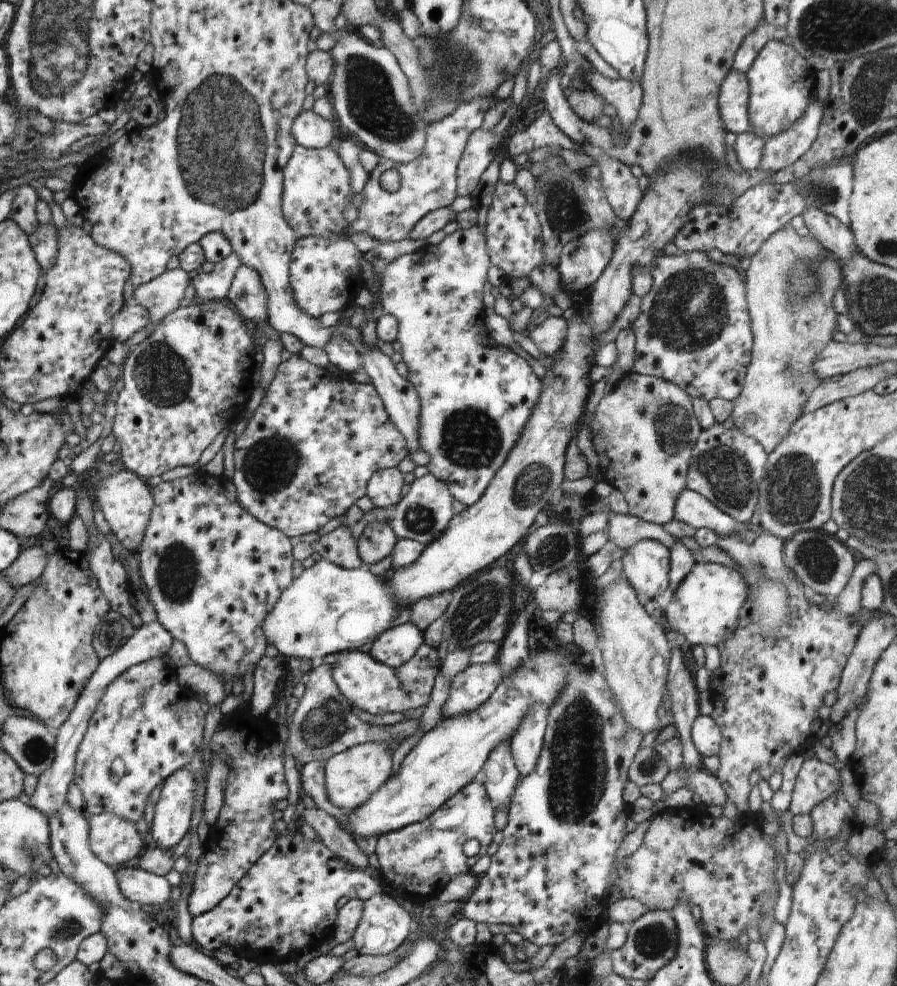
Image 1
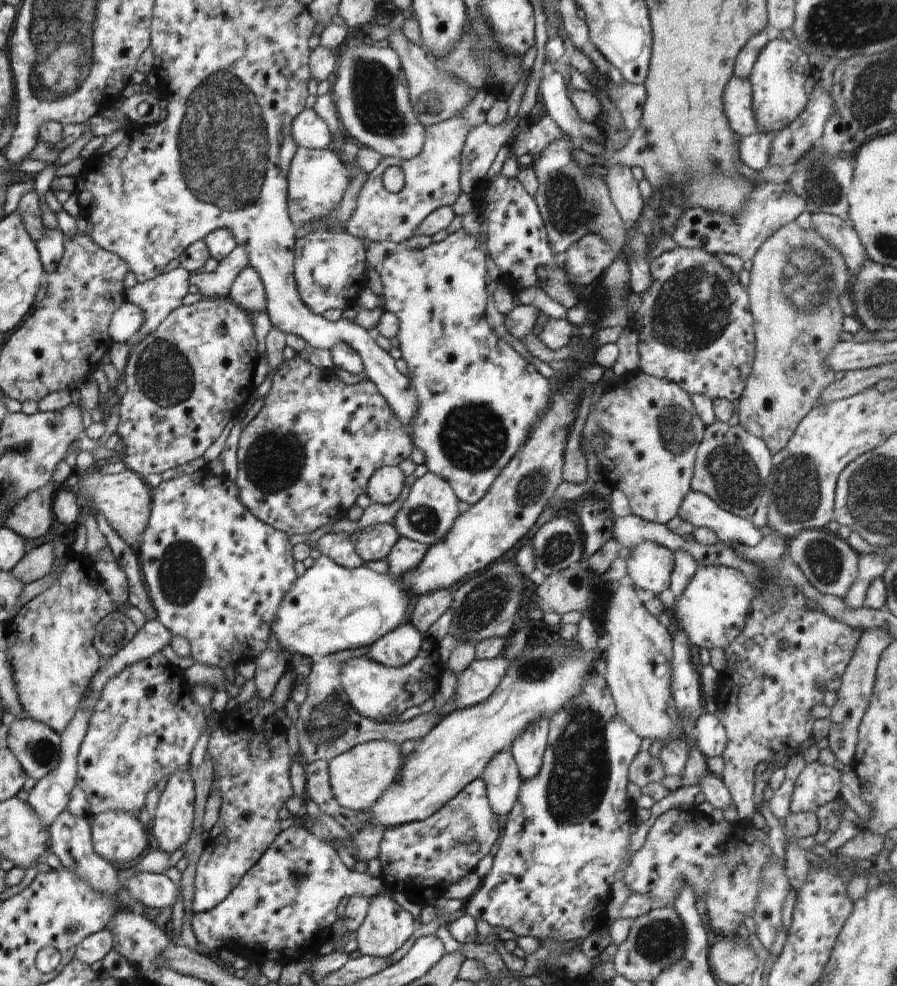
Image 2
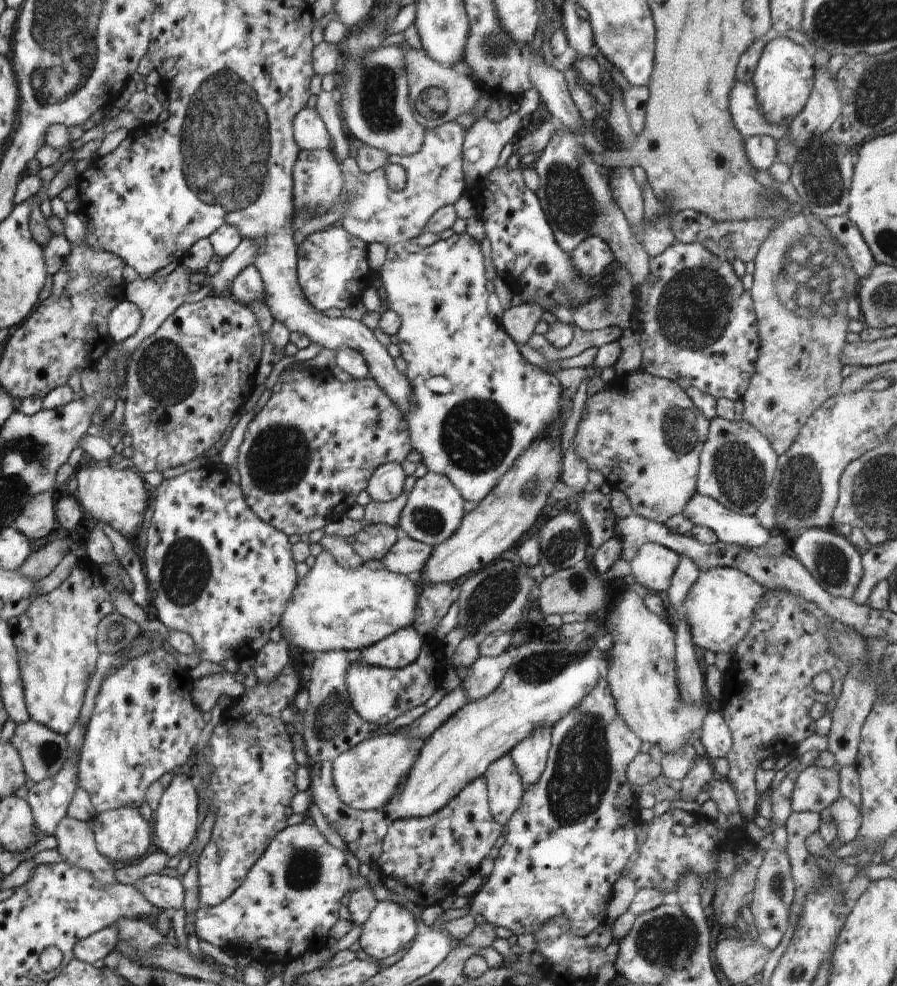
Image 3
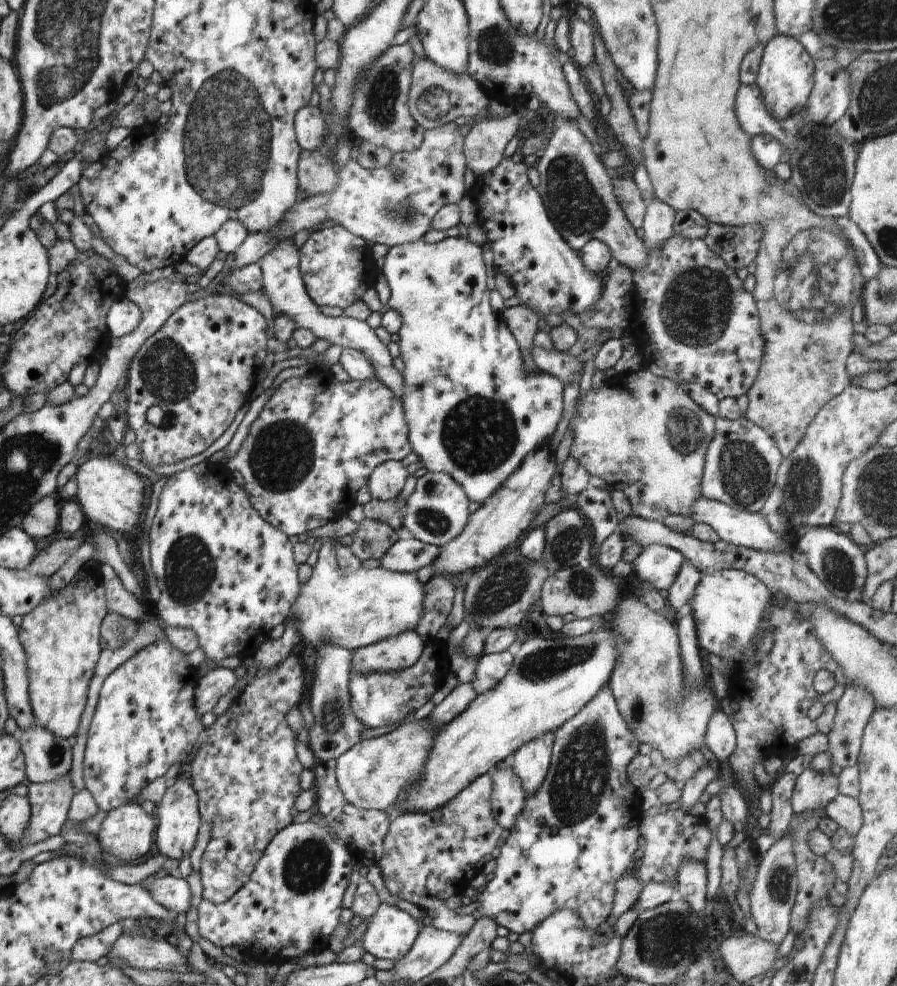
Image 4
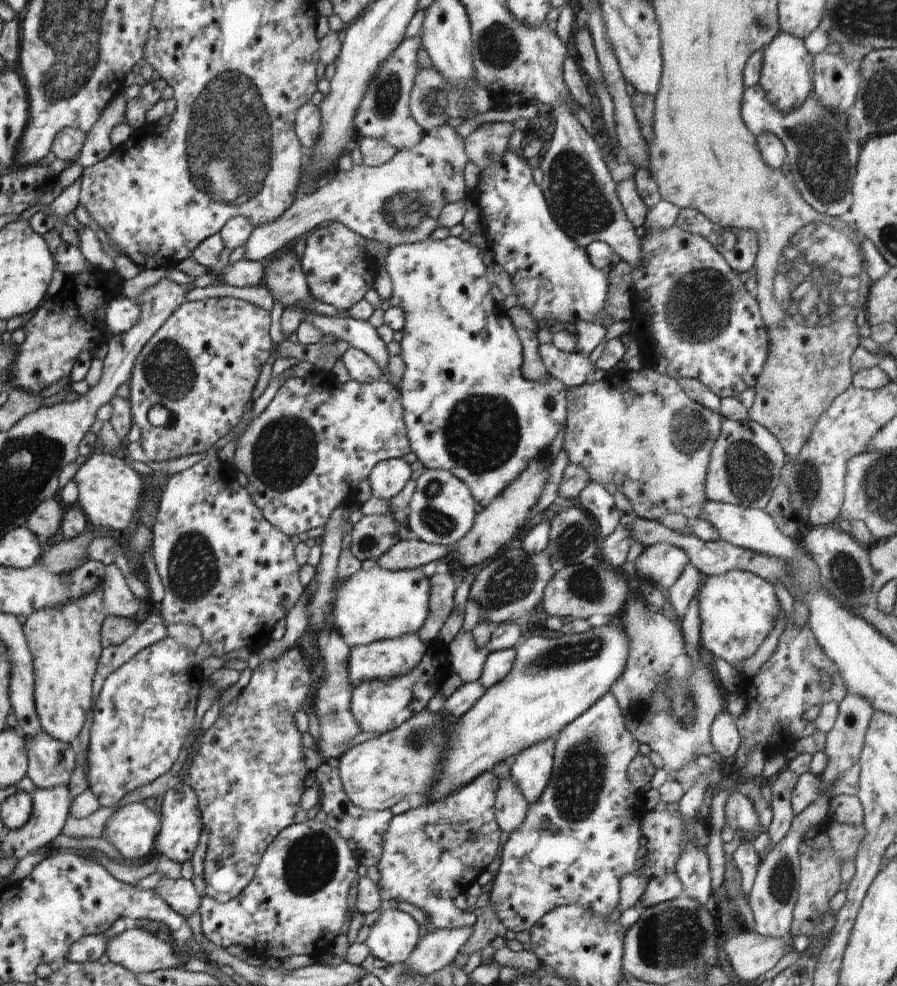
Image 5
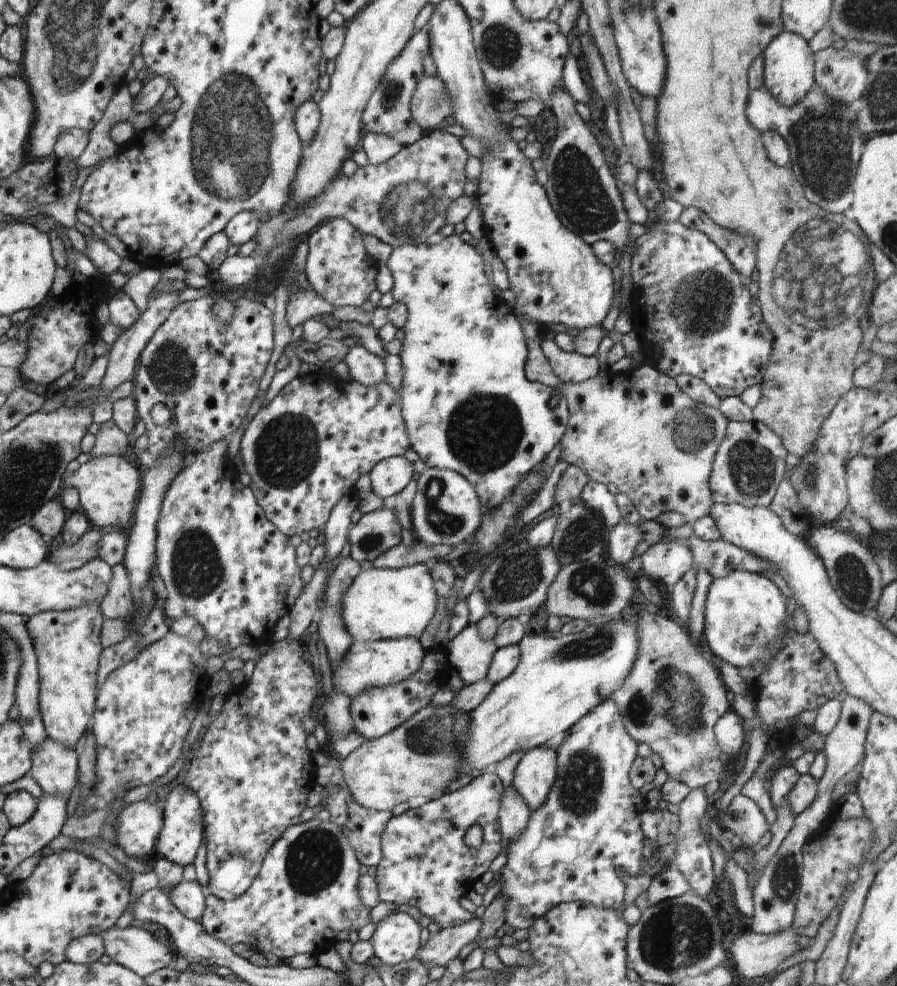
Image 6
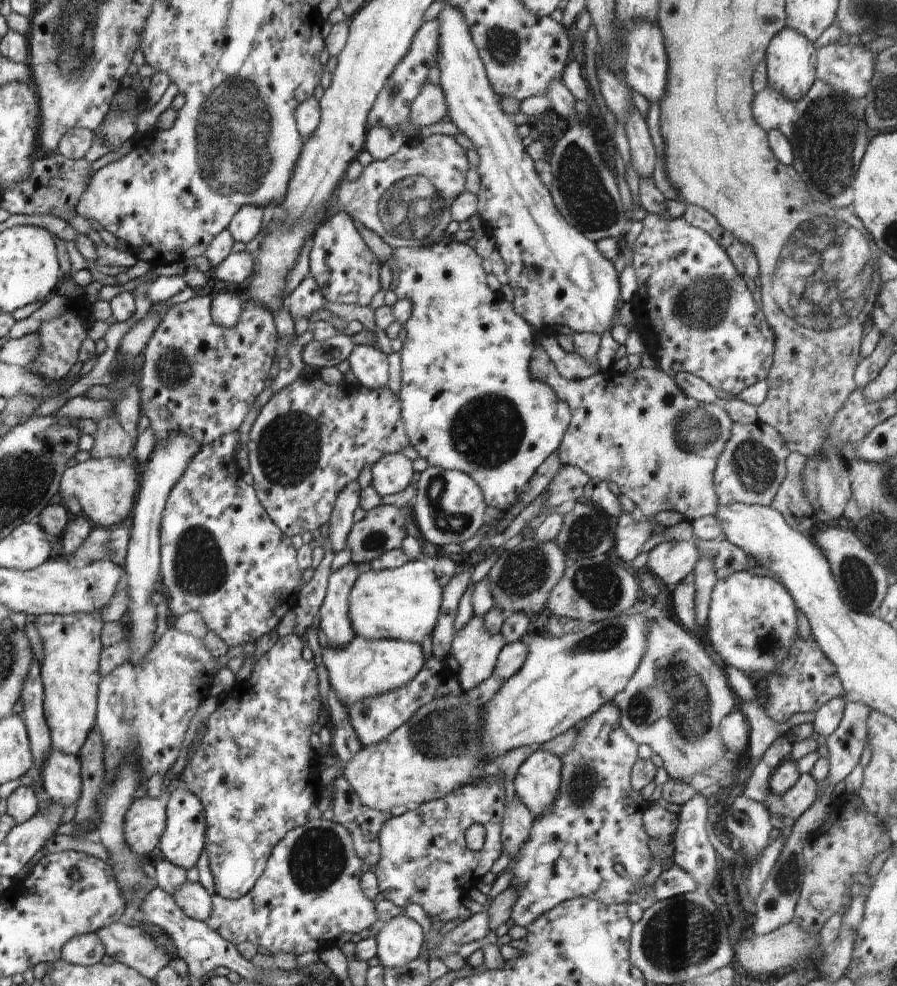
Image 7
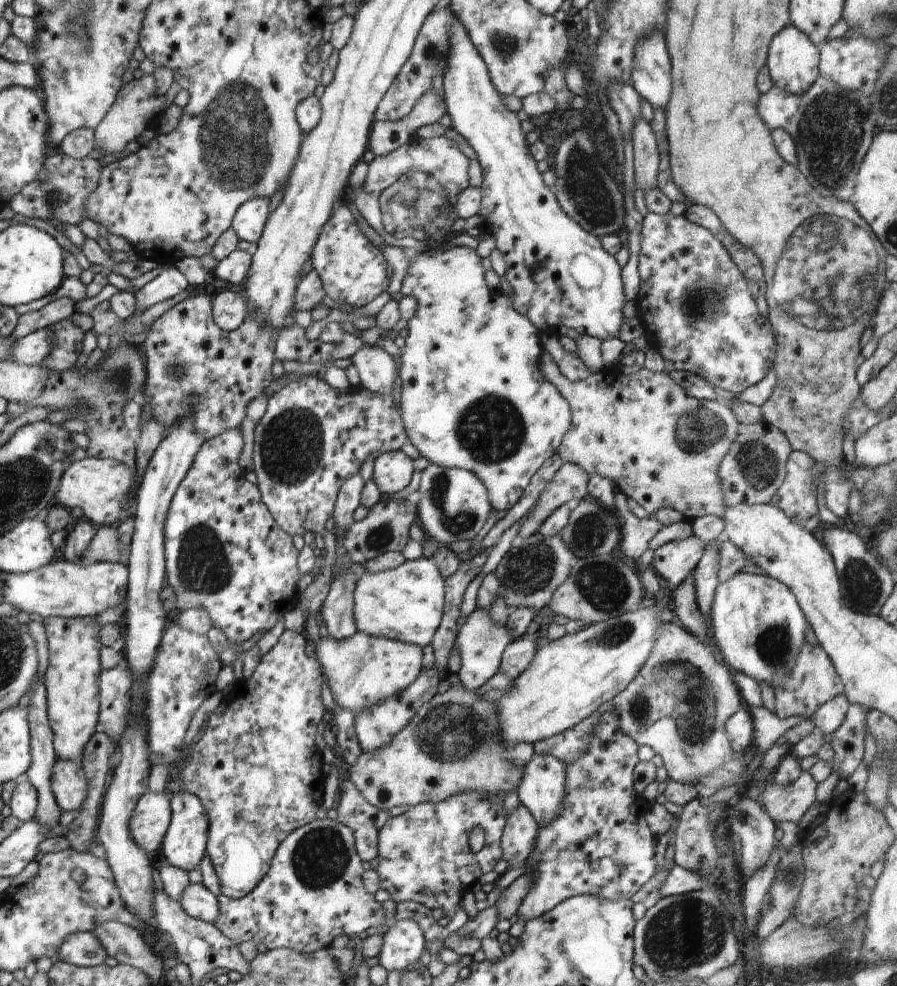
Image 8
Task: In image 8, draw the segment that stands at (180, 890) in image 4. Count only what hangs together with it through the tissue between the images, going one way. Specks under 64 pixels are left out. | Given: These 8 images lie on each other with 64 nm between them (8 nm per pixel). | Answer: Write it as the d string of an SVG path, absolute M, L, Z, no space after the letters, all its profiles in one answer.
M190 883L180 895L180 906L192 918L213 923L219 915L218 901L202 883Z

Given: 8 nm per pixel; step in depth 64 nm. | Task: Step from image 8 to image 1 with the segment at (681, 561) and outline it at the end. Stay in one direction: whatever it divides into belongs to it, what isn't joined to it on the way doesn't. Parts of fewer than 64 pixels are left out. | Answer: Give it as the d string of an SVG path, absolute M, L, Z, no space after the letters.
M639 540L623 551L623 573L637 594L660 598L669 588L670 551L657 540Z

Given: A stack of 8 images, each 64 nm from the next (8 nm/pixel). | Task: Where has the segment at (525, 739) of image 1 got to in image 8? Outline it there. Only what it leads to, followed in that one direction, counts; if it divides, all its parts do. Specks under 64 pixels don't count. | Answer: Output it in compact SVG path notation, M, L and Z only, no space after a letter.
M534 754L523 766L523 775L517 786L518 796L520 802L532 813L538 826L546 826L561 813L566 794L565 765L555 756Z

